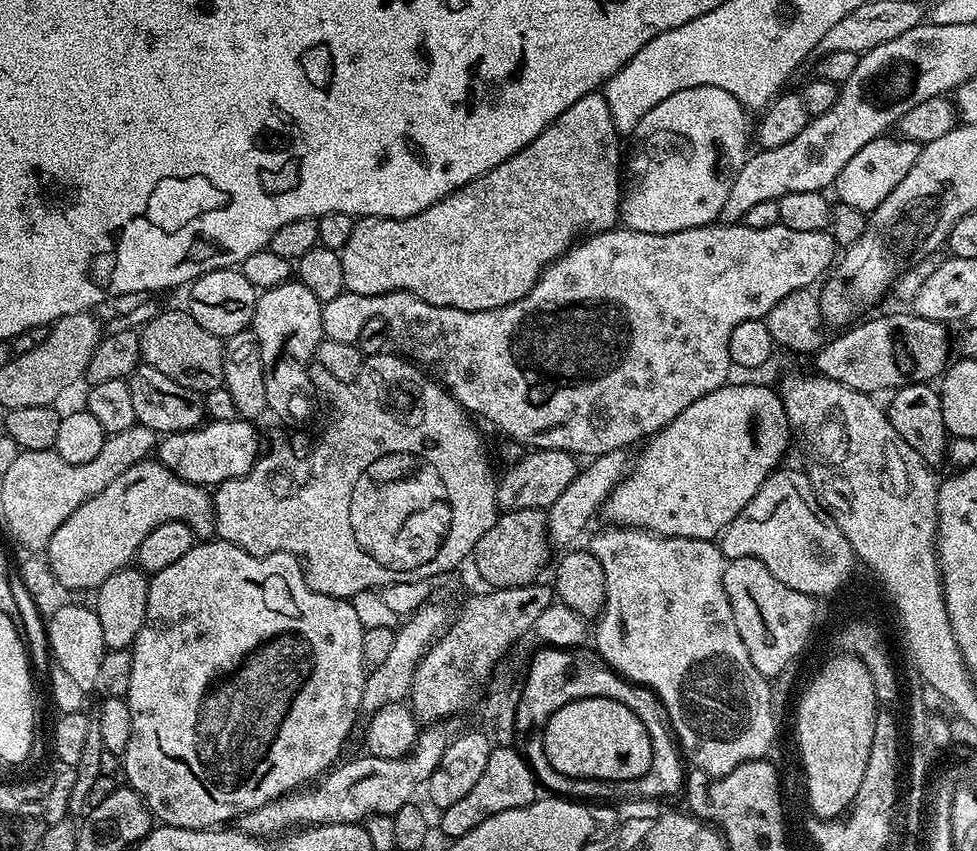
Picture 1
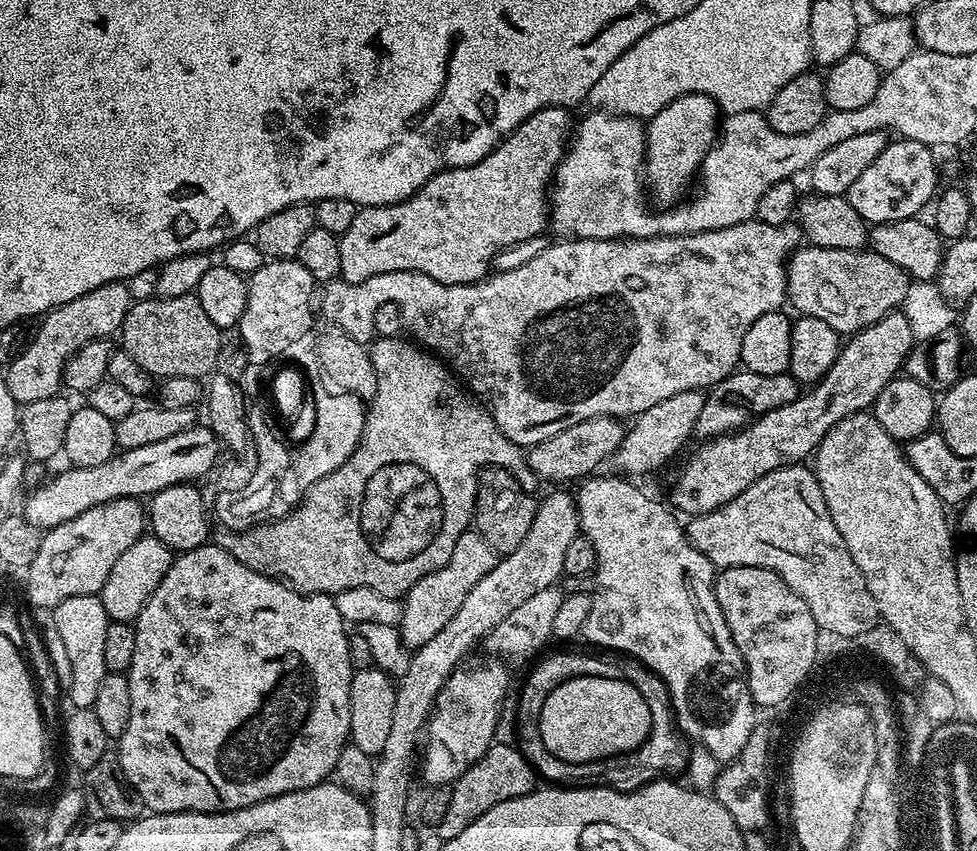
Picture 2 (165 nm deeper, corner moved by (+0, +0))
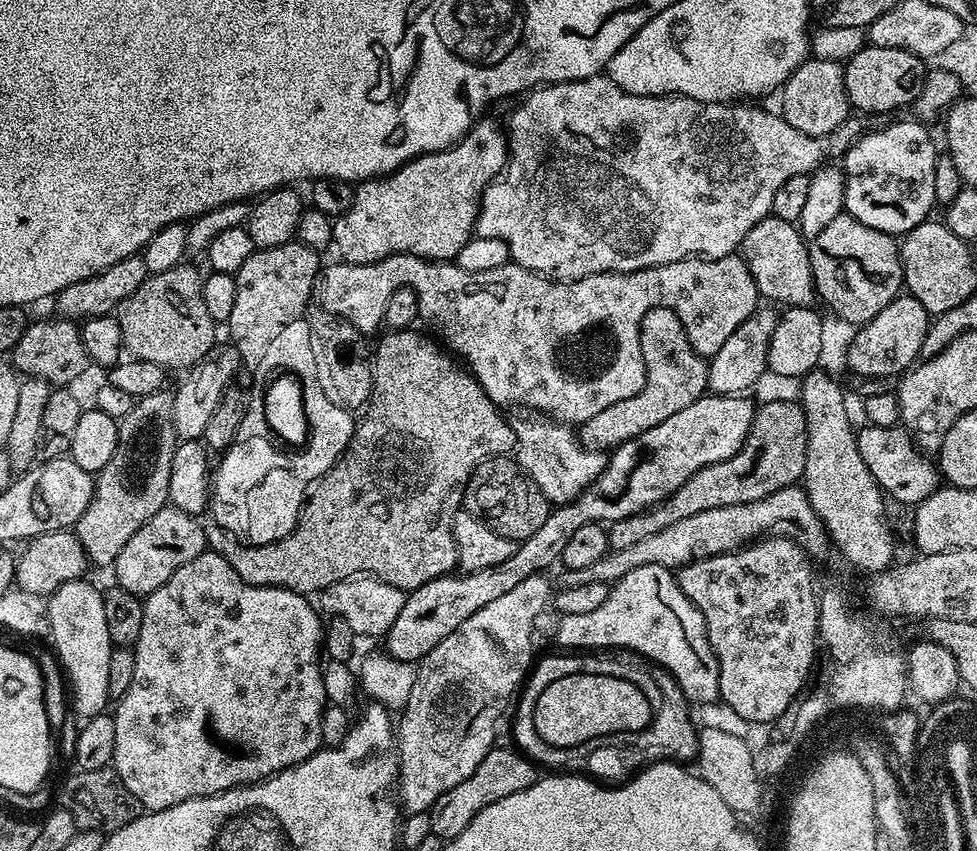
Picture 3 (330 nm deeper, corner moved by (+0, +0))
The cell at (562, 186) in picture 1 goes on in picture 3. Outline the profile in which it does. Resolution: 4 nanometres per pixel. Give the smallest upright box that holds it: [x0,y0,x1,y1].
[332,119,508,264]

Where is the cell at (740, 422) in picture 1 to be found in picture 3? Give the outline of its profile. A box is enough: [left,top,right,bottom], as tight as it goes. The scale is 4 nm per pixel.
[848,294,930,377]

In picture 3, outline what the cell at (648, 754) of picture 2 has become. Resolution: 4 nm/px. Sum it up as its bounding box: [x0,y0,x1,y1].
[582,666,699,762]

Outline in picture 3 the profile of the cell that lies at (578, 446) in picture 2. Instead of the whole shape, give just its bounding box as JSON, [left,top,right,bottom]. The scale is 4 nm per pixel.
[578,308,708,454]

